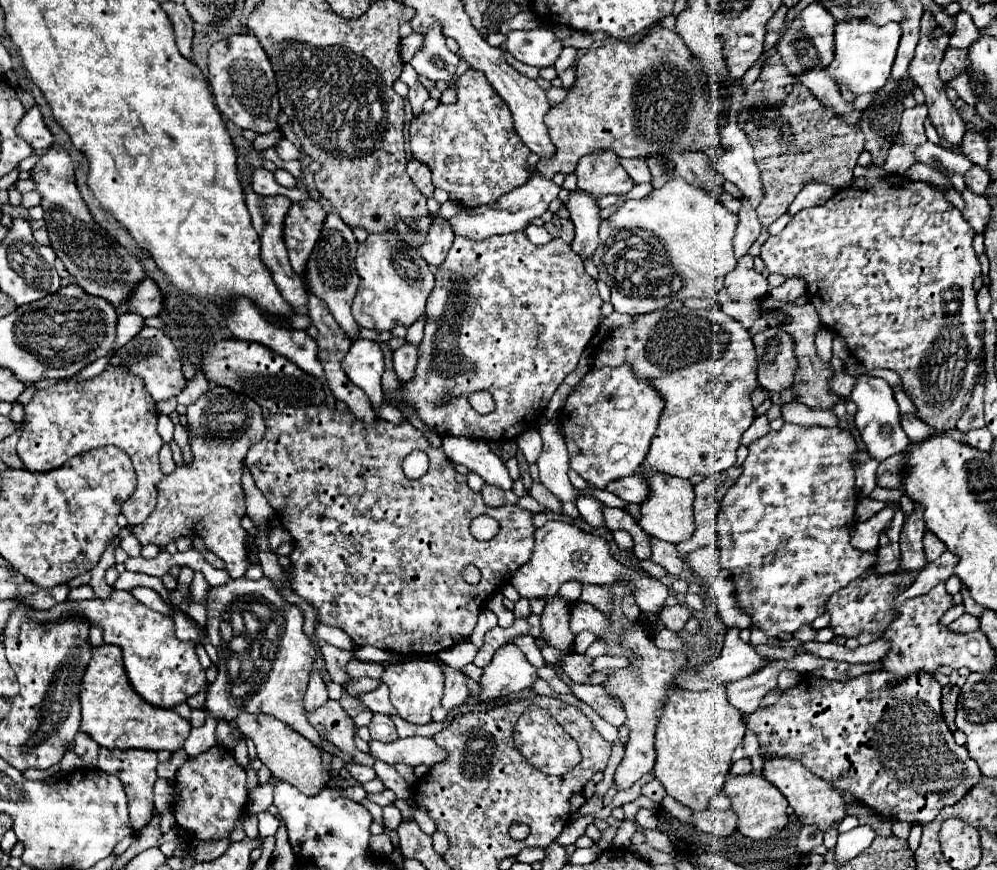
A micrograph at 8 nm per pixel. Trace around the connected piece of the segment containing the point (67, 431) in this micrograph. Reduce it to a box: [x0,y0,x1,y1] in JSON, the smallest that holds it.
[17,365,163,527]

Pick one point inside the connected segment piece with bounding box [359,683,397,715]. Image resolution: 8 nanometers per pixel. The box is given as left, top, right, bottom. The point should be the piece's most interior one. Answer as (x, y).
(377, 700)

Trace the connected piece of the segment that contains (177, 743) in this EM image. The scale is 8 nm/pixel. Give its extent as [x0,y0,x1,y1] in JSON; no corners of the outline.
[81,645,191,751]

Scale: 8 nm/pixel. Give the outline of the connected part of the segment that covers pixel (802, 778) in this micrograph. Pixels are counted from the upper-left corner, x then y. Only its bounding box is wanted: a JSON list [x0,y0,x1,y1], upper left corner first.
[763,757,847,833]

